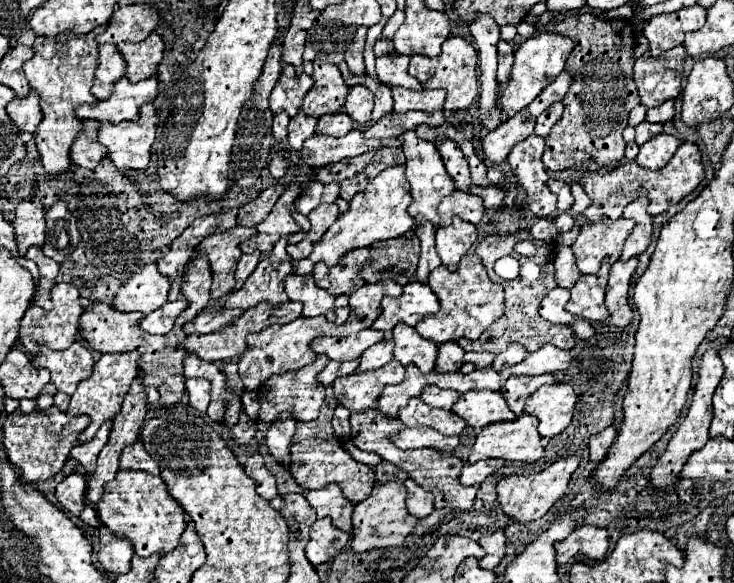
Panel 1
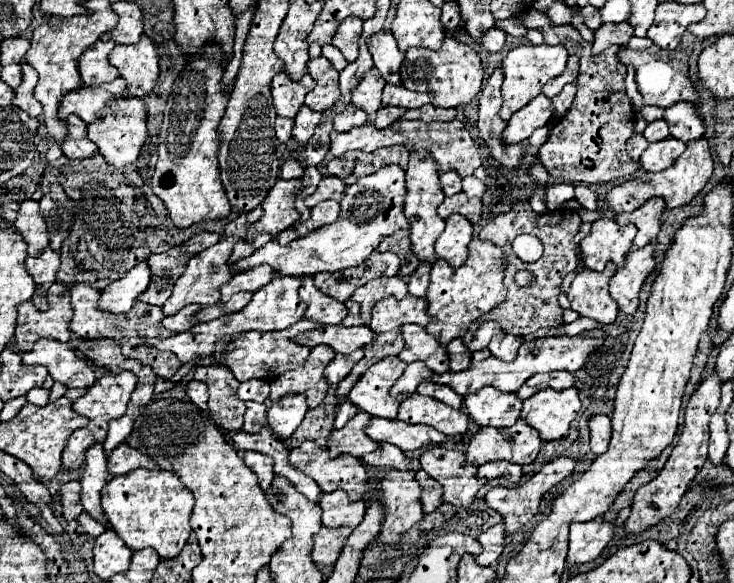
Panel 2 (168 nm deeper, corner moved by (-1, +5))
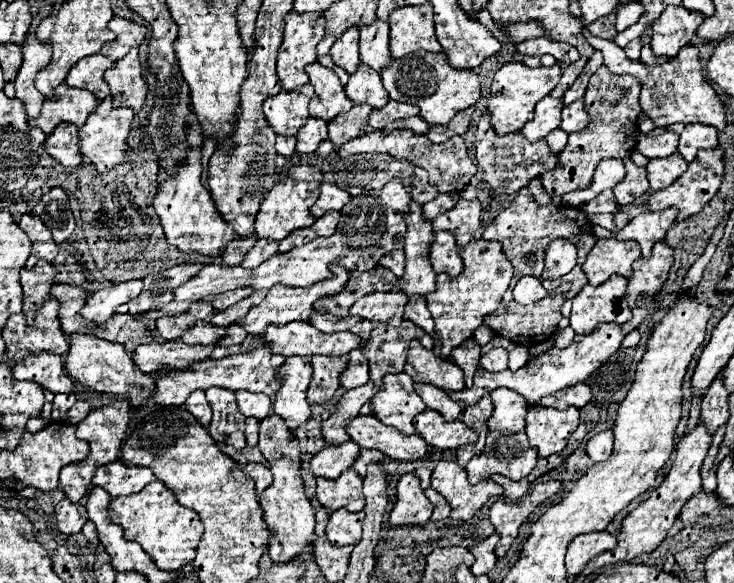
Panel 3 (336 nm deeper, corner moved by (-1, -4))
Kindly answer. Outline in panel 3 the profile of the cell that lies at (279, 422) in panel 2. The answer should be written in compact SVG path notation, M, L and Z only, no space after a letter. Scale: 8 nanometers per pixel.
M285 358L285 364L281 364L277 376L281 376L281 388L277 390L273 412L285 420L289 430L295 430L299 424L307 422L311 414L305 400L307 386L311 380L311 358Z

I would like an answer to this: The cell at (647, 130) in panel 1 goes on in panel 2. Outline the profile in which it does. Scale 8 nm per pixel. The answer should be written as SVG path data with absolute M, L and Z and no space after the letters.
M657 119L657 121L647 123L643 135L645 135L645 139L647 139L649 143L661 141L661 139L667 139L667 137L669 137L669 127L663 123L663 119Z

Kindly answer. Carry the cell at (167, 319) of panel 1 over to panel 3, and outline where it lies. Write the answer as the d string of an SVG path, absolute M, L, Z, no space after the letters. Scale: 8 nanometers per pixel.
M199 322L193 328L185 330L181 340L185 344L215 344L215 342L219 342L225 336L227 336L227 328L213 326L209 322Z

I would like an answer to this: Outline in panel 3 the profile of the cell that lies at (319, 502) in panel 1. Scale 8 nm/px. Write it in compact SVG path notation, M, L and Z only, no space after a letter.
M345 508L333 512L329 516L327 524L327 538L333 546L355 546L361 540L361 524L363 524L363 512L351 514Z

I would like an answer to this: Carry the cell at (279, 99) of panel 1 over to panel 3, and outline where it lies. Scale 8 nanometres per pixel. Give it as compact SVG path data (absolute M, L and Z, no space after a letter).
M305 84L293 92L281 90L277 96L263 102L267 124L281 136L295 136L309 118L307 106L313 98L313 86Z

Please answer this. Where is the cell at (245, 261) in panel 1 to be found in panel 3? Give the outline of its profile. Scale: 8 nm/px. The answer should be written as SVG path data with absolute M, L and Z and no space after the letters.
M259 238L255 242L255 246L245 254L245 260L243 260L243 268L257 268L261 262L269 260L275 252L277 252L277 246L279 242L273 242L273 240L265 240L265 238Z

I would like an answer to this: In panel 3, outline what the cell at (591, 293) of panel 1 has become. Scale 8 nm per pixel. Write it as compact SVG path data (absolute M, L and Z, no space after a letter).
M611 276L601 286L587 284L573 298L569 324L575 334L591 334L601 322L623 324L631 318L631 306L625 300L627 278Z

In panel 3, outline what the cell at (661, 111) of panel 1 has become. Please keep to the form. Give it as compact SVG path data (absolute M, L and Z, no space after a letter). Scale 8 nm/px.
M687 124L679 138L679 154L691 162L699 150L717 148L717 130L703 124Z

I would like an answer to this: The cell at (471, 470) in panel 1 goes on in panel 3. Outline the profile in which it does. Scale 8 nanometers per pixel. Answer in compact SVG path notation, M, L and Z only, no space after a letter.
M493 474L493 478L491 478L491 480L503 486L505 496L507 496L509 500L519 500L519 498L523 498L523 496L527 494L527 490L529 490L529 482L527 482L527 478L513 482L513 480L505 478L505 476L497 476L497 474Z

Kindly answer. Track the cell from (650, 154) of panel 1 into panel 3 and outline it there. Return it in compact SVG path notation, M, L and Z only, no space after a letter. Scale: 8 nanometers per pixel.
M675 152L673 156L667 158L653 158L647 164L647 174L649 174L649 184L653 190L663 190L671 186L685 170L687 170L687 160Z

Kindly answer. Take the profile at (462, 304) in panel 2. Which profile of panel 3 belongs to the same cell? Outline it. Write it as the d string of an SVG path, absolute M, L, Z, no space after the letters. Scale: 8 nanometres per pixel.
M473 238L461 248L463 272L457 278L447 274L437 276L437 290L429 294L427 308L435 320L435 328L441 342L441 354L449 356L453 348L473 336L473 332L483 324L483 318L497 310L509 282L513 278L513 266L501 250L501 244L487 242L483 238Z

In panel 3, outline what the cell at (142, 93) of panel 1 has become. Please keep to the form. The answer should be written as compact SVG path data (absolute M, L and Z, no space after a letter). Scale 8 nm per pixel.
M61 84L53 92L53 100L43 102L43 110L39 116L39 128L45 134L51 134L53 128L61 122L71 122L75 126L83 126L89 112L99 106L99 100L91 96L87 90L77 90L67 84Z

